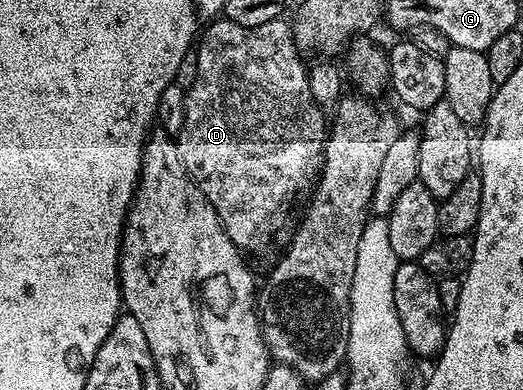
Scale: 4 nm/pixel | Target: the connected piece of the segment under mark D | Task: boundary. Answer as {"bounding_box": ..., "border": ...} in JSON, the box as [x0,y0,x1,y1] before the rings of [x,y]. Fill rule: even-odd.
{"bounding_box":[178,17,326,249],"border":[[[223,17],[209,22],[205,26],[209,26],[205,31],[203,28],[198,39],[198,46],[194,51],[194,56],[197,59],[197,79],[192,87],[186,91],[184,97],[184,127],[178,136],[178,146],[182,161],[186,165],[186,173],[190,173],[190,177],[202,189],[202,193],[206,193],[206,197],[210,201],[210,205],[214,205],[214,209],[218,213],[230,241],[234,241],[234,245],[241,249],[263,245],[264,234],[268,231],[268,218],[275,211],[282,210],[284,203],[290,202],[295,197],[296,190],[304,183],[304,170],[308,167],[308,154],[312,151],[312,142],[321,134],[320,139],[326,131],[325,125],[323,127],[324,119],[320,116],[323,115],[321,108],[316,106],[312,96],[308,71],[306,66],[304,67],[303,61],[300,60],[299,56],[301,54],[298,52],[296,42],[292,38],[292,30],[289,24],[284,22],[283,18],[278,18],[274,21],[266,21],[266,25],[254,25],[253,27],[234,25],[234,21]]]}

